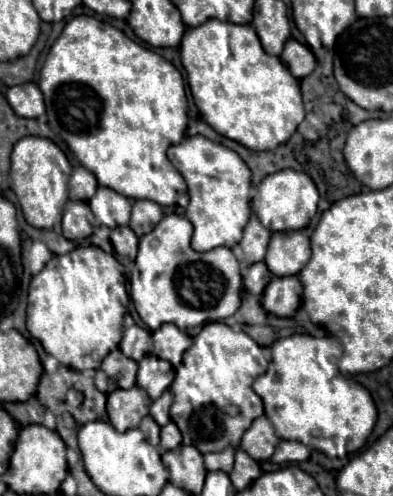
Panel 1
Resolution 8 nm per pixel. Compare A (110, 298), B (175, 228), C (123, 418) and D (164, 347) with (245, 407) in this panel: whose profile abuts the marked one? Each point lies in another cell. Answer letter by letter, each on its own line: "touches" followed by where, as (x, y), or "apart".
A: apart
B: touches (213, 321)
C: apart
D: touches (183, 354)

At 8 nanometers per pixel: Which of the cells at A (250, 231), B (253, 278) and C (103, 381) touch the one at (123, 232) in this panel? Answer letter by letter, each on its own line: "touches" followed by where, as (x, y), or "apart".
A: apart
B: apart
C: apart

